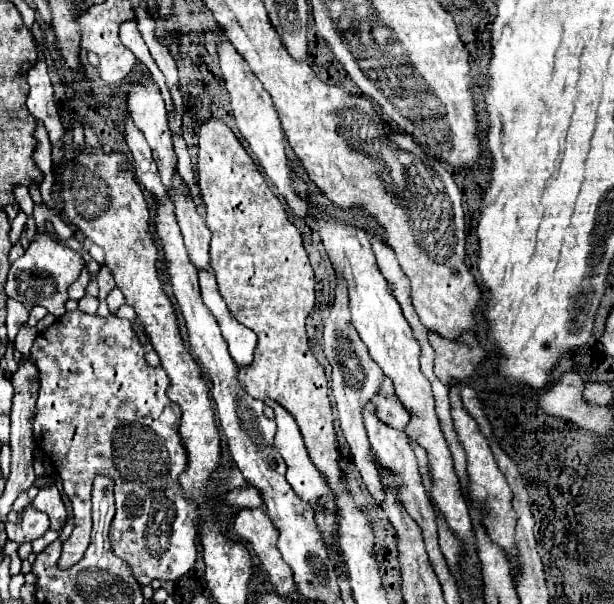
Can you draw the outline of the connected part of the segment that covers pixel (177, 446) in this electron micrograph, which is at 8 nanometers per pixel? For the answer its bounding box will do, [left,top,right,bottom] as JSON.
[31,310,197,586]

